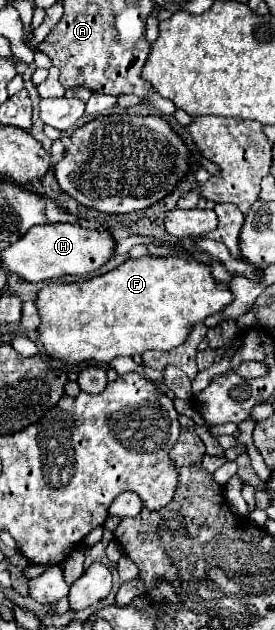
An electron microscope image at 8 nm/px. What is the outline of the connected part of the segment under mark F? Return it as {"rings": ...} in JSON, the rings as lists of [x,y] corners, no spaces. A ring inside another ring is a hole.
{"rings":[[[183,257],[127,259],[113,271],[87,279],[83,283],[49,283],[39,291],[35,301],[41,315],[39,339],[45,345],[47,353],[63,363],[109,363],[115,357],[127,355],[127,345],[135,345],[135,349],[131,349],[131,355],[143,353],[147,349],[175,349],[187,339],[195,323],[203,323],[207,317],[223,311],[229,303],[233,303],[231,289],[227,285],[219,285],[213,279],[209,265]]]}

